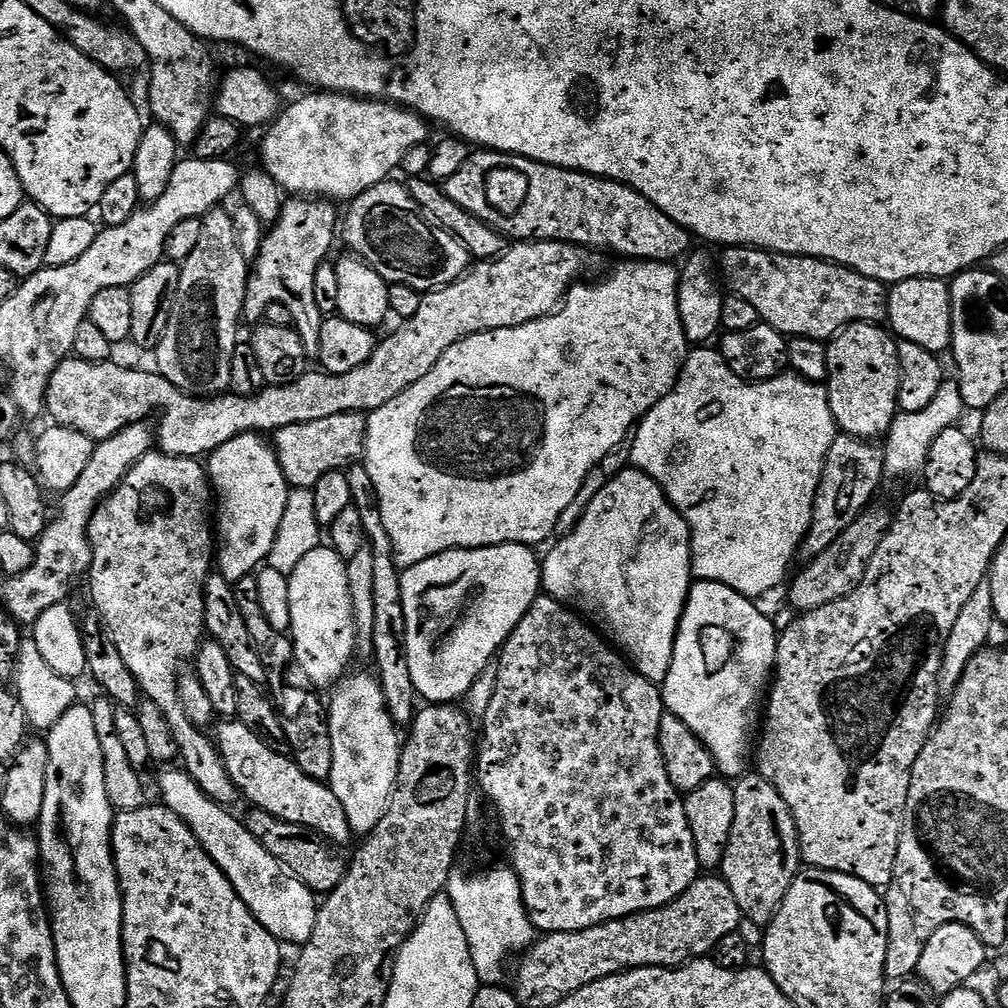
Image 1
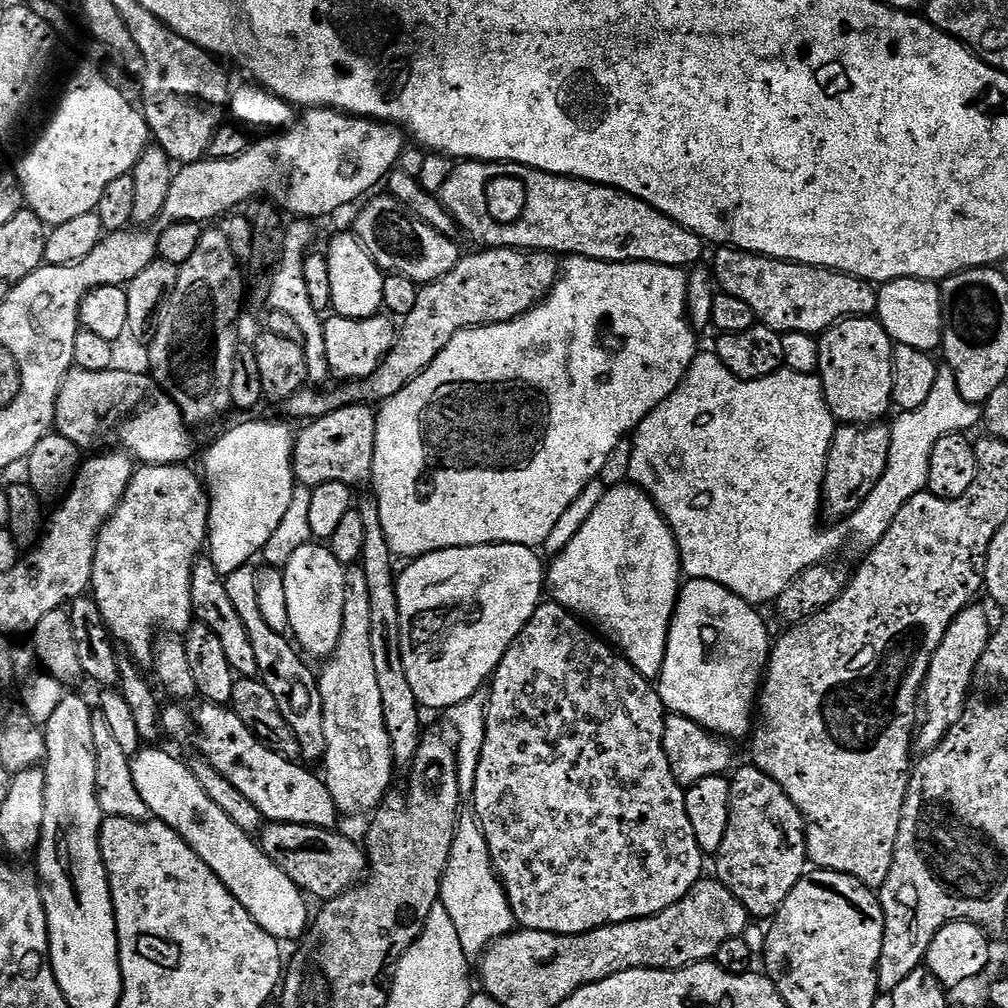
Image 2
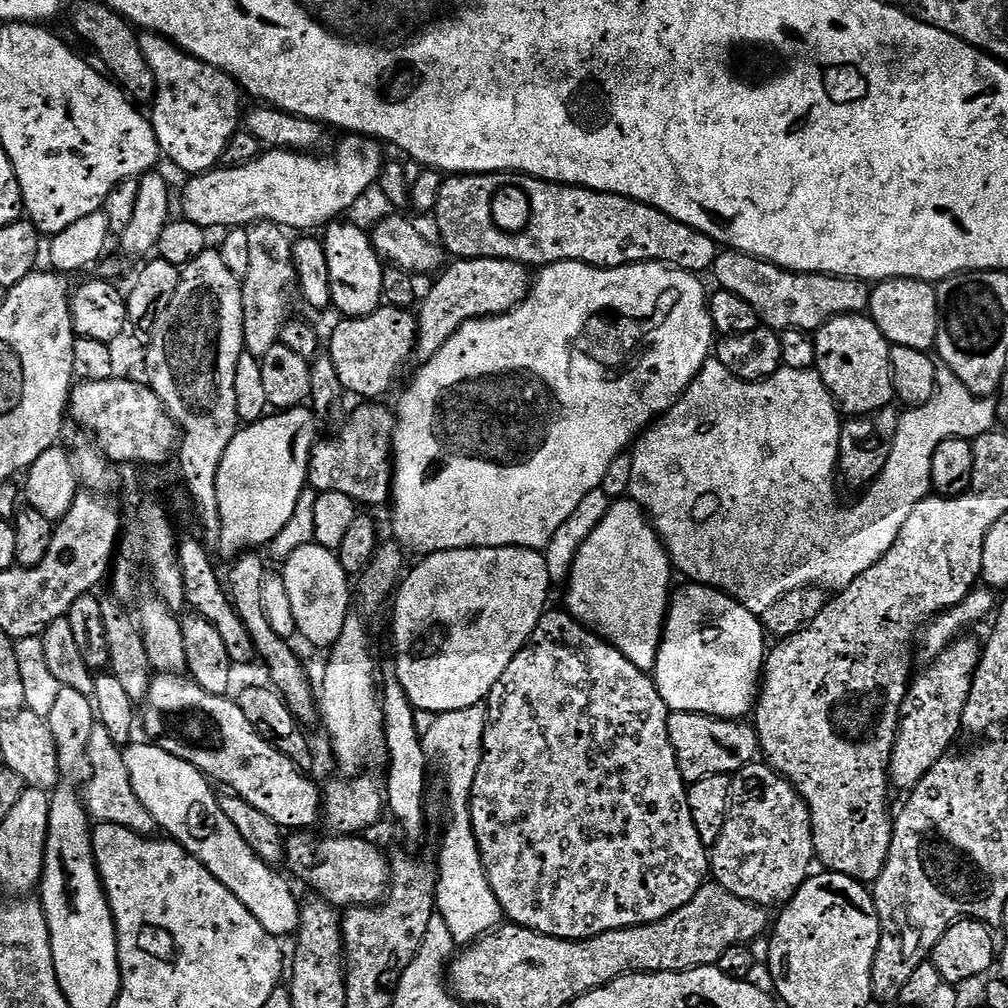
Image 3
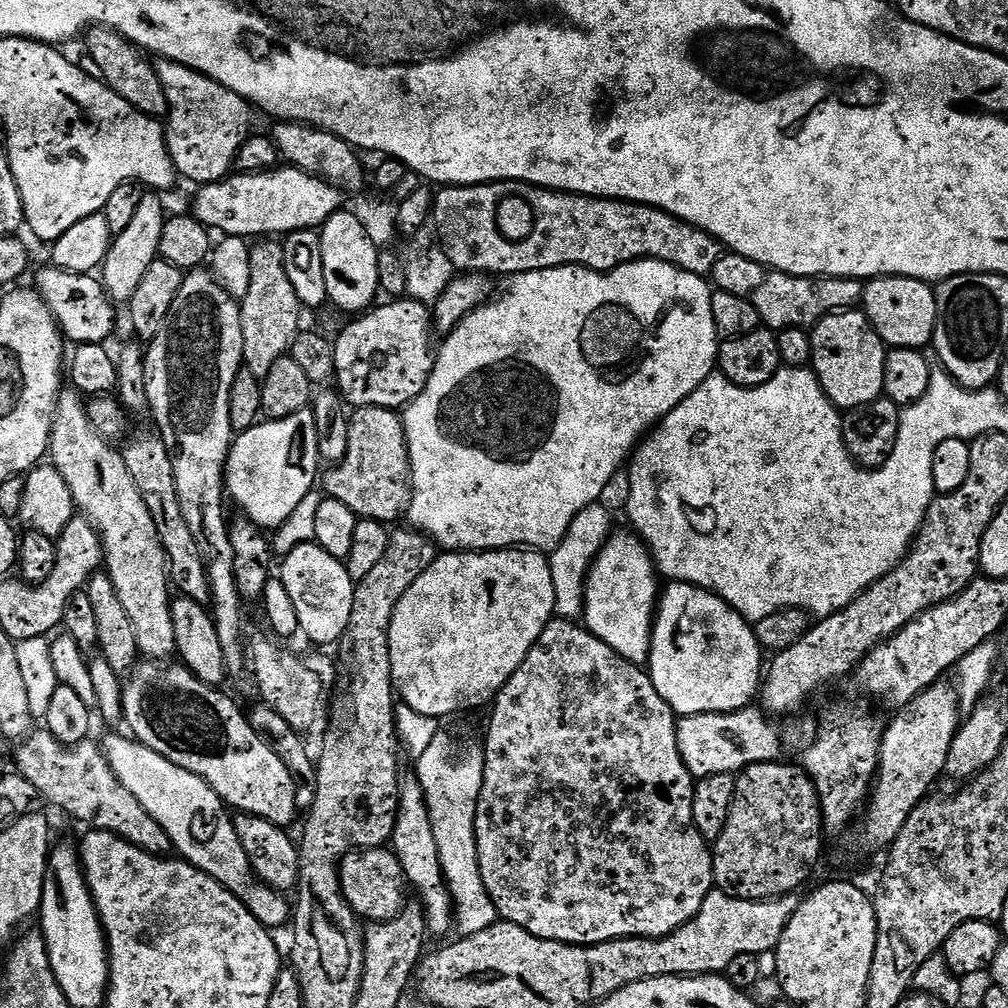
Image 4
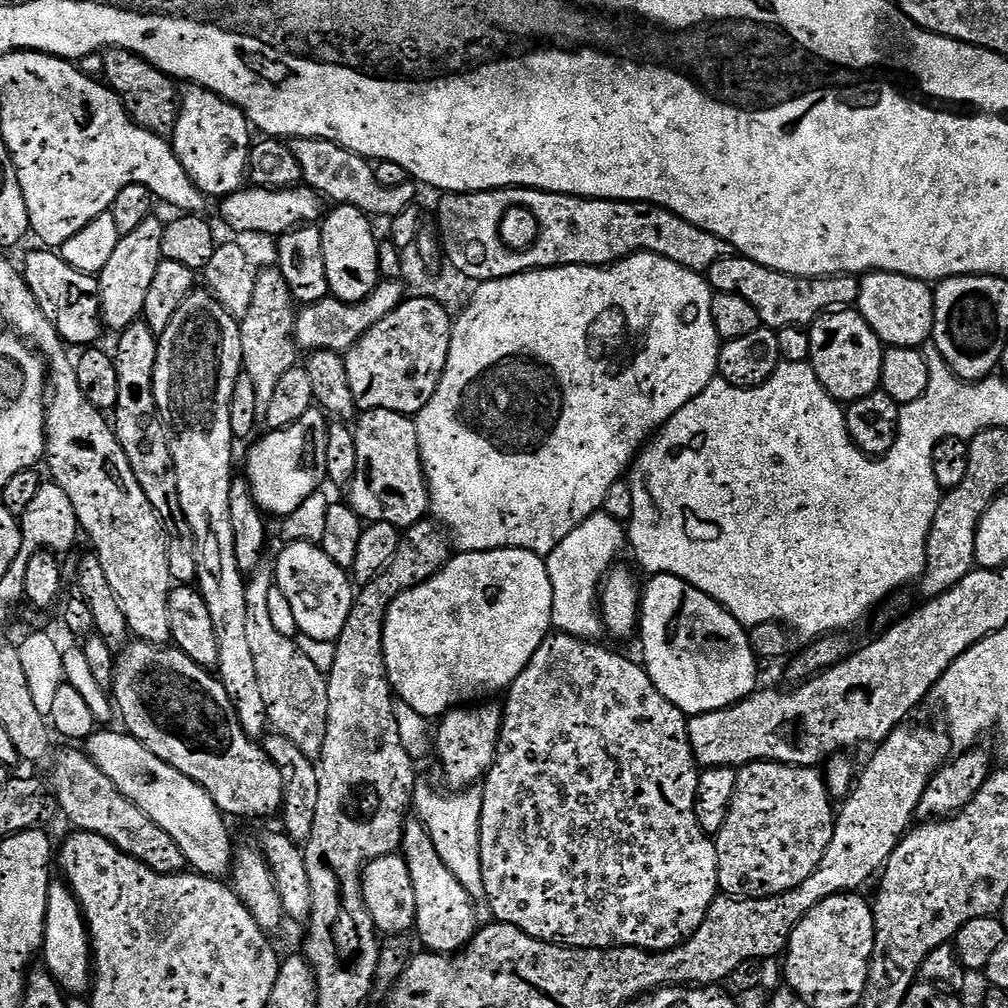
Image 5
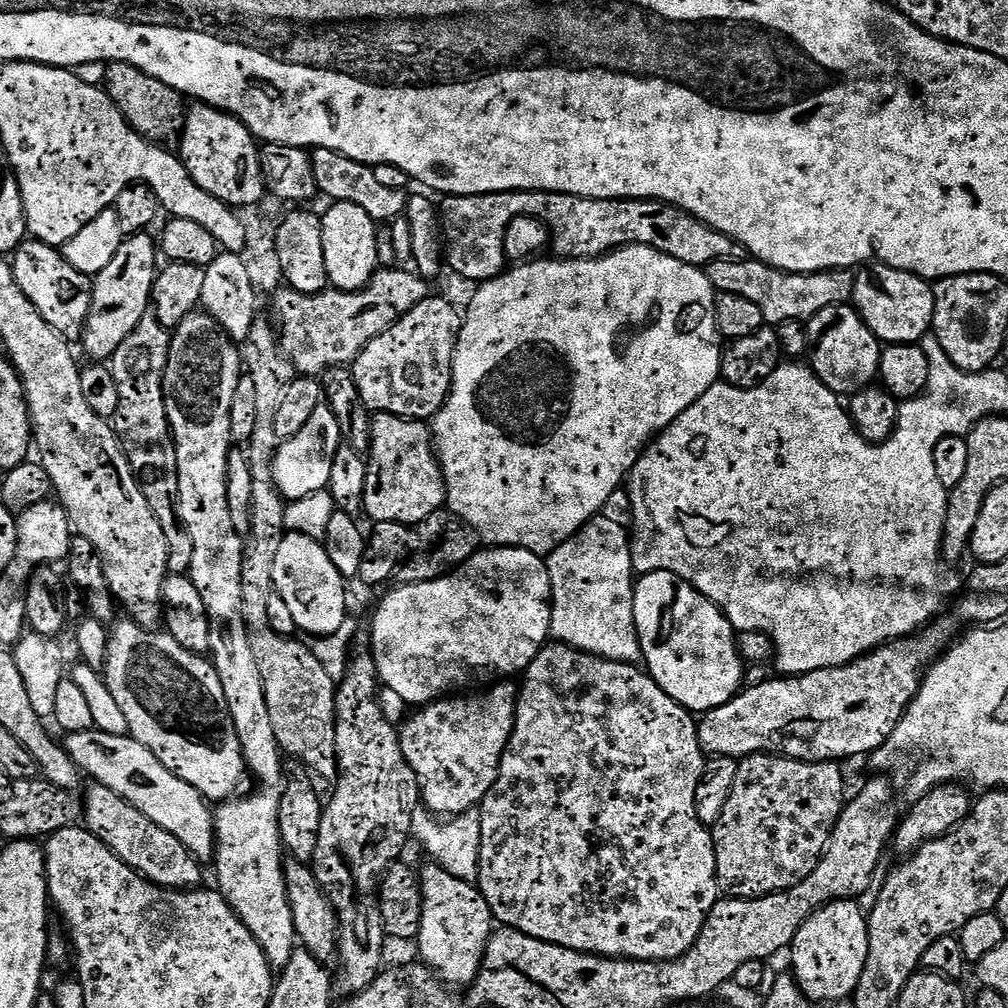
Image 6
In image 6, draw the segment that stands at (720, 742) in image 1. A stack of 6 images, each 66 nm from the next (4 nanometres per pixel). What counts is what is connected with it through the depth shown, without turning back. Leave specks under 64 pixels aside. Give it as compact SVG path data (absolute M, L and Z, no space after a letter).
M666 570L643 573L632 593L640 655L654 682L693 714L709 712L733 700L741 691L746 665L736 645L738 633L722 610Z

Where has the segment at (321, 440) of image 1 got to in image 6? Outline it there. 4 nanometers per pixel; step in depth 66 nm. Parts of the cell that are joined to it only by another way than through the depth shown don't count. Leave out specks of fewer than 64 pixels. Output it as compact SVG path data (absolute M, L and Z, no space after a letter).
M375 413L371 417L371 440L366 459L368 473L363 515L369 516L369 521L415 526L445 507L448 488L436 457L432 429L425 421Z

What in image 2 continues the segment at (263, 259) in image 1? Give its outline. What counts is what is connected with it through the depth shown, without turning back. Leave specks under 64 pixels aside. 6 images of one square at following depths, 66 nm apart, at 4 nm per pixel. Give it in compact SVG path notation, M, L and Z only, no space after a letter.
M293 219L284 230L284 247L278 263L275 265L276 273L272 276L272 289L268 292L269 305L273 309L290 314L291 318L298 322L299 329L304 335L304 357L306 358L306 374L308 384L312 386L324 386L327 380L333 379L330 370L330 358L326 358L326 334L324 333L324 320L318 310L314 310L310 303L310 294L306 292L306 274L304 273L304 260L310 254L312 243L316 240L316 228L311 219Z

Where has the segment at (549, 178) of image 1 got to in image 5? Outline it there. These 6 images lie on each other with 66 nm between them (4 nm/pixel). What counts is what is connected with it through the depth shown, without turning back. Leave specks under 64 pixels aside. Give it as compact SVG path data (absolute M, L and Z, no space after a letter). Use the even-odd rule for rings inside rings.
M514 187L495 188L485 192L449 192L441 195L439 199L436 220L440 223L438 235L443 255L473 282L510 278L523 272L533 272L535 268L561 268L571 264L607 266L616 263L617 260L625 260L627 256L635 256L637 252L649 252L683 268L689 268L692 272L704 274L710 266L714 266L714 262L734 255L730 242L719 240L714 234L686 222L686 218L674 214L668 208L660 208L657 204L641 204L626 200L589 200L586 196L564 196L561 192ZM511 208L530 210L540 224L540 233L536 241L521 252L506 246L500 237L502 218L506 210Z

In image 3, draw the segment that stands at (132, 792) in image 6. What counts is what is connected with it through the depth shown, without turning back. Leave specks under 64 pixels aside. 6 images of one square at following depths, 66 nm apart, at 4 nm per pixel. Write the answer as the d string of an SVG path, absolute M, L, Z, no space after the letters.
M154 742L143 743L127 745L123 749L124 761L134 794L138 794L142 806L154 814L157 829L164 831L165 828L171 839L198 858L198 862L202 862L202 866L206 866L206 870L210 870L210 874L214 874L214 878L218 878L218 882L222 882L222 886L226 886L226 890L230 890L230 894L234 894L234 898L238 898L258 922L262 922L271 936L291 937L300 926L301 901L296 901L291 886L276 873L279 871L262 862L262 858L246 846L242 834L238 834L230 818L222 814L217 793L212 793L213 785L208 777L190 766L190 762L166 754L166 750Z

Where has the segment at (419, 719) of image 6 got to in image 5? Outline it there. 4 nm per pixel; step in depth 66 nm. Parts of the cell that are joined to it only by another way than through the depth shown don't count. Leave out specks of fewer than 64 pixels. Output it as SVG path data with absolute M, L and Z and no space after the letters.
M476 702L471 706L453 708L444 713L440 724L434 728L434 752L440 755L440 764L444 767L447 787L463 790L483 781L496 758L496 746L500 737L500 727L504 713L499 703Z

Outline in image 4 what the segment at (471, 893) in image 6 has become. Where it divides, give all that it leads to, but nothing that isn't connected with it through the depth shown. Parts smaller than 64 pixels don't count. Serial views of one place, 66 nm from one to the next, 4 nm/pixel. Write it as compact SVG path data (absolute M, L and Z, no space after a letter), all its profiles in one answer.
M408 774L400 782L400 801L394 822L390 847L395 852L404 871L404 879L416 892L418 903L424 910L428 931L433 937L444 936L454 928L454 905L448 884L444 881L442 862L438 858L438 842L434 838L434 826L430 822L430 810L424 801L424 791L414 774Z

